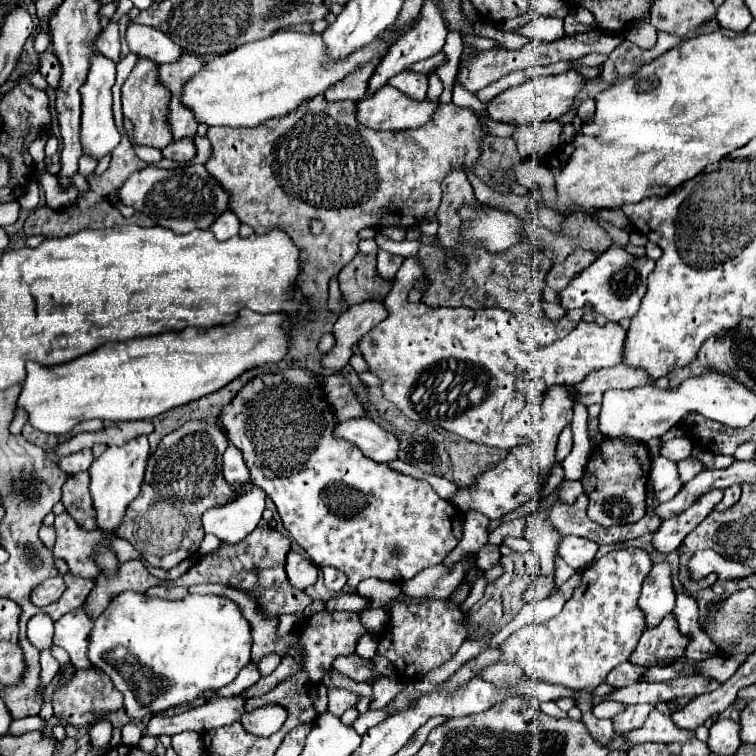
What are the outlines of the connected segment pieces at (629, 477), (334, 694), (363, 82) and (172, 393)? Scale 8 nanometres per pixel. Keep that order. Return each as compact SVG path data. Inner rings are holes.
M614 440L596 446L586 470L588 472L584 474L582 482L590 498L588 516L596 524L604 528L618 524L632 524L646 514L644 500L646 500L646 482L650 474L650 454L644 442L636 442L634 446L624 446L622 440Z
M340 688L340 690L330 690L330 712L332 712L334 716L338 716L338 718L340 718L346 710L356 708L358 702L360 702L360 694L356 694L356 692L352 692L352 690L344 690L344 688Z
M372 64L372 68L360 68L360 72L354 72L352 76L346 76L336 88L328 90L324 94L324 98L328 102L338 102L338 100L354 100L354 102L358 102L366 94L368 80L370 80L374 68L376 68L376 64Z
M244 308L244 312L240 312L240 320L230 326L216 326L208 330L186 328L186 332L166 332L148 338L132 338L126 342L108 342L90 354L58 366L28 362L28 374L22 382L16 408L24 408L28 414L28 424L46 434L68 434L76 424L94 418L102 422L152 420L170 408L216 392L248 368L280 362L286 354L286 330L282 328L284 320L284 314L258 314Z

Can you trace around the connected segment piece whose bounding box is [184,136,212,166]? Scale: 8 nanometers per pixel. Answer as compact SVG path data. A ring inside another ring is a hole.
M202 136L202 138L198 138L198 154L196 154L196 158L184 165L206 164L210 160L210 156L212 156L212 144L210 144L210 140L206 136Z

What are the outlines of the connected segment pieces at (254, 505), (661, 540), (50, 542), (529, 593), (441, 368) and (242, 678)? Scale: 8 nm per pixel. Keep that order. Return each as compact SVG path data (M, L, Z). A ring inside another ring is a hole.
M252 486L252 490L240 496L236 502L206 510L202 516L204 532L214 534L228 544L242 542L260 522L264 512L264 498L264 492Z
M720 488L708 490L692 504L692 508L688 508L680 516L664 520L654 534L656 550L660 550L664 554L676 550L682 544L682 540L714 510L714 506L722 500L722 496L724 496L724 490L720 490Z
M42 525L38 534L43 544L47 548L52 549L56 541L56 532L54 527Z
M540 575L538 577L538 584L530 586L523 595L524 603L528 603L529 600L534 600L537 596L537 601L547 598L555 589L555 575L550 576Z
M406 258L404 264L400 266L398 274L396 274L396 284L394 288L390 290L390 294L384 298L384 304L390 312L390 316L380 322L376 328L372 328L362 340L360 340L360 354L366 358L370 370L374 374L378 374L382 378L382 392L386 396L386 400L394 402L408 418L412 420L420 420L420 422L426 422L426 424L434 424L434 426L442 426L444 430L448 432L454 432L470 442L478 442L478 444L486 444L486 446L496 446L496 448L504 448L504 450L510 450L514 446L522 446L522 444L536 444L536 430L534 430L534 422L532 422L532 414L530 414L530 406L534 402L534 398L540 398L542 396L542 390L546 390L548 386L552 384L578 384L580 380L584 380L590 372L594 370L600 370L600 368L610 368L610 366L618 366L622 364L624 360L624 344L626 344L626 330L618 324L618 322L606 322L604 326L600 326L598 322L580 322L566 338L562 340L556 340L548 346L534 346L534 344L524 344L516 338L516 324L514 324L514 318L510 312L506 310L500 310L500 308L486 308L486 310L470 310L470 308L428 308L428 306L422 306L422 304L408 304L408 292L410 292L410 286L414 282L410 280L416 280L416 278L424 278L424 268L420 264L418 258ZM470 394L484 394L480 402L474 402L470 398Z
M250 662L248 668L244 668L244 672L240 672L240 676L238 676L232 684L220 688L220 690L214 694L214 698L230 698L230 696L236 696L236 694L244 692L246 688L250 688L252 684L256 684L258 680L260 680L260 672L258 672L256 664Z

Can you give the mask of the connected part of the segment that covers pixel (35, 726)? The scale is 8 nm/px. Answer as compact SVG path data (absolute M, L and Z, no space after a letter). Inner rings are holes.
M36 714L36 716L22 718L22 720L14 720L10 724L10 734L24 734L24 732L30 732L30 730L44 732L46 728L48 728L48 722Z

